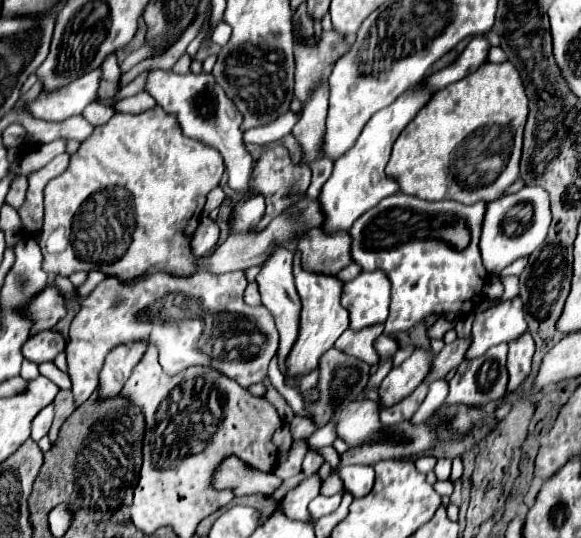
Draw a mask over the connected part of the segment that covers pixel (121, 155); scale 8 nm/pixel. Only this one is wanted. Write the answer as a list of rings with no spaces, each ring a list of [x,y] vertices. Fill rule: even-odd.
[[[155,106],[141,114],[115,114],[81,142],[79,150],[71,156],[69,168],[45,188],[45,218],[43,234],[39,236],[45,270],[61,276],[101,270],[123,282],[155,272],[177,278],[193,276],[197,258],[191,252],[191,238],[201,222],[207,192],[219,184],[223,170],[221,154],[201,140],[185,136],[177,118],[163,112],[163,108]],[[55,228],[65,228],[69,238],[63,252],[51,254],[45,248],[45,240]]]

